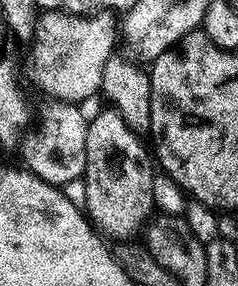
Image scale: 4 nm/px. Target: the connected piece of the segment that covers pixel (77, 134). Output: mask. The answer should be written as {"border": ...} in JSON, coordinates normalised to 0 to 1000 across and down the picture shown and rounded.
{"border":[[[214,357],[181,406],[172,392],[155,444],[126,465],[134,476],[113,476],[92,493],[97,545],[113,556],[109,584],[151,622],[176,629],[185,647],[269,650],[265,643],[298,643],[311,629],[319,640],[349,626],[349,598],[366,577],[357,420],[332,378],[345,374],[315,357]]]}

